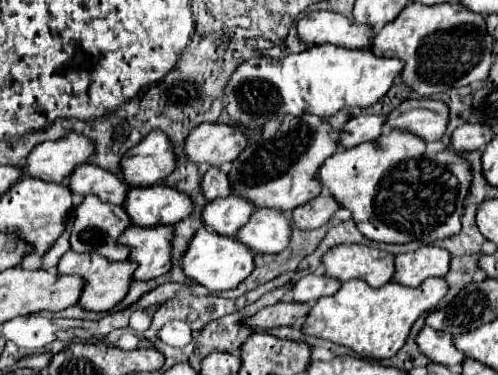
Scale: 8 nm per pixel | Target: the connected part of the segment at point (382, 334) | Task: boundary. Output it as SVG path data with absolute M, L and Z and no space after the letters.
M429 278L417 288L405 288L397 282L389 282L381 288L369 288L365 280L349 280L339 288L339 292L323 296L313 304L303 328L309 336L327 338L335 344L347 346L363 358L393 358L403 348L413 322L421 314L435 310L447 290L449 284L445 278Z

